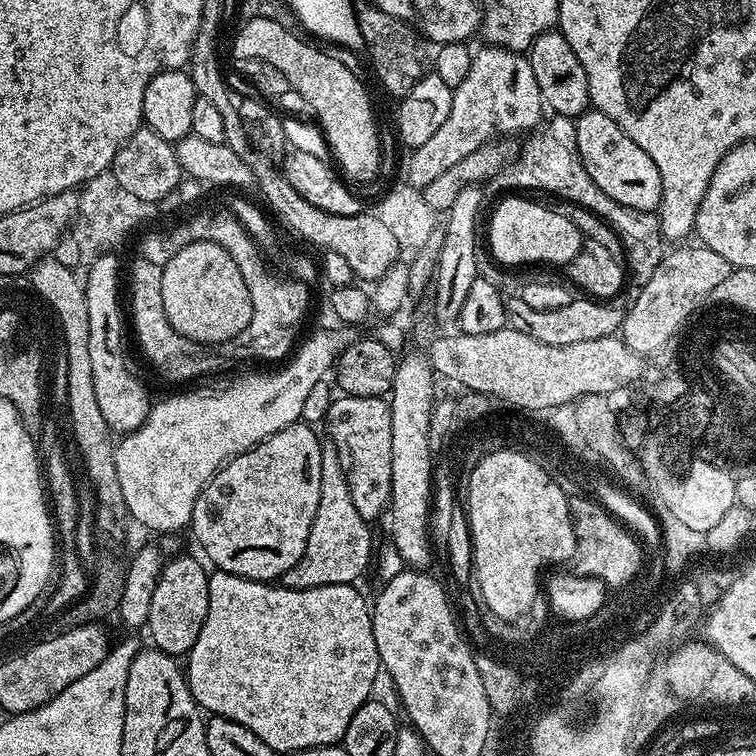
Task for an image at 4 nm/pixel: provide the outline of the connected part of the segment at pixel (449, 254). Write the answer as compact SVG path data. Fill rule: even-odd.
M479 183L462 188L458 198L454 199L453 205L446 212L448 221L442 224L444 237L442 238L441 254L437 258L434 271L436 293L432 296L432 312L444 330L452 330L457 327L459 314L462 312L463 303L466 302L467 294L470 292L471 283L478 276L478 270L476 270L476 219L480 216L480 207L484 204L484 196L486 197L485 189Z

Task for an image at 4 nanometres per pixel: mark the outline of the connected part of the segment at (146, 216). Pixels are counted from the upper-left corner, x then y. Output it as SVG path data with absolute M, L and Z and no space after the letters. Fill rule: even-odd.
M107 172L94 177L81 189L70 236L78 242L82 260L90 262L105 251L106 246L130 233L141 222L154 219L158 208L160 206L157 201L140 199L123 190L111 173Z

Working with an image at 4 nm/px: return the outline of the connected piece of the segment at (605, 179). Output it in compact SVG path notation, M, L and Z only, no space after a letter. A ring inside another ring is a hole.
M589 110L575 117L576 141L578 154L582 158L582 166L586 166L586 174L594 178L594 182L605 194L610 194L614 202L622 206L630 206L634 210L656 212L662 198L662 178L658 178L658 166L650 159L650 154L627 136L624 131L606 114Z

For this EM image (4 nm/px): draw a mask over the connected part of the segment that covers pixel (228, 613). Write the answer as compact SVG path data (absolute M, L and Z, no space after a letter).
M213 571L208 577L208 609L205 621L202 622L202 628L198 631L197 641L186 655L186 661L188 661L186 679L197 705L205 713L212 716L224 716L227 720L233 720L246 726L246 730L258 734L258 738L262 738L262 742L266 742L266 746L270 746L273 753L276 754L280 754L280 752L299 754L307 748L326 748L339 745L346 734L346 726L350 726L350 718L354 718L354 710L358 710L358 706L362 706L369 700L371 683L382 668L378 646L374 642L370 604L369 601L364 601L364 596L358 589L359 587L350 584L285 588L273 586L268 582L247 580L229 572Z

